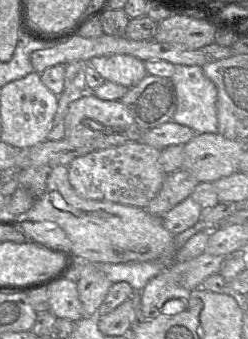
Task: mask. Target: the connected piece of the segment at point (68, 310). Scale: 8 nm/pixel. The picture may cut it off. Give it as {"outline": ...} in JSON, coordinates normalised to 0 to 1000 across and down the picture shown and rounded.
{"outline":[[[254,820],[181,850],[198,858],[198,920],[222,935],[294,950],[339,938],[310,832]]]}

